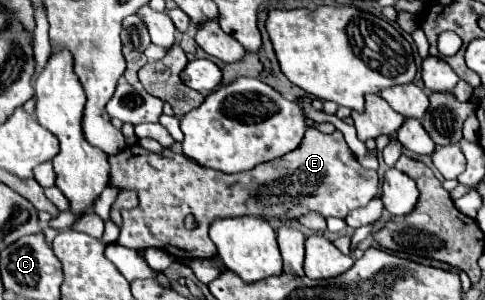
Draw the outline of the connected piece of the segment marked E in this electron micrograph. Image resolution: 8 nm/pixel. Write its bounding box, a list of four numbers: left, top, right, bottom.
[110,129,378,261]

